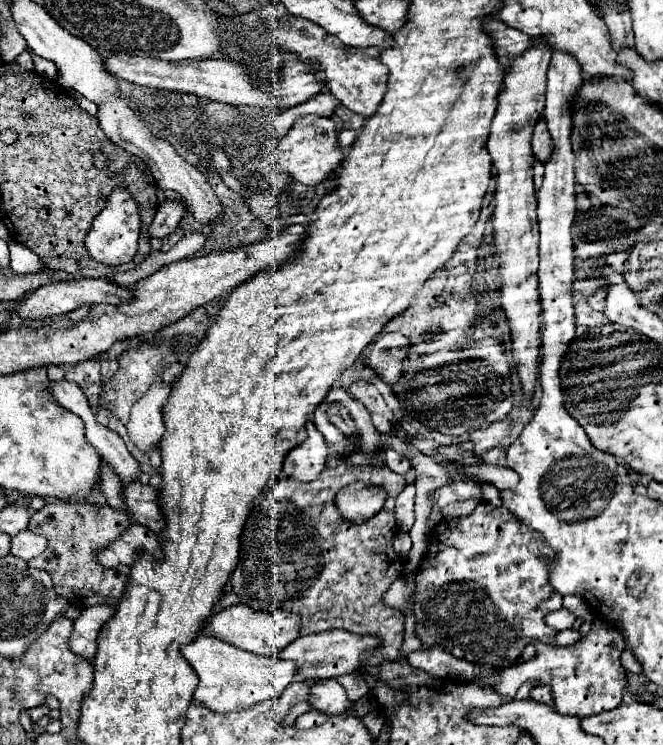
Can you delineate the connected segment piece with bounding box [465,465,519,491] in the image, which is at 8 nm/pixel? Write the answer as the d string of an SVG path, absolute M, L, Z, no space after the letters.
M465 465L465 473L467 475L473 475L473 469L475 469L475 473L477 473L479 479L493 483L499 491L513 489L517 485L517 481L519 481L519 475L513 473L513 469L509 469L509 467L495 467L495 465L469 467L469 465Z

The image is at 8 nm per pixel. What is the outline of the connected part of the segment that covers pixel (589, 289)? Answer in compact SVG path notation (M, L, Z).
M587 277L585 281L575 281L575 283L573 283L573 291L583 293L585 297L593 295L593 293L595 293L597 289L601 289L601 287L605 287L605 281L601 281L599 277Z

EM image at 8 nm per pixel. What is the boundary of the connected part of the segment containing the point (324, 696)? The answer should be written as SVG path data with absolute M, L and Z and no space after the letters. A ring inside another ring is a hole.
M323 679L323 681L313 683L309 703L313 705L313 709L325 711L329 715L341 715L353 705L347 699L345 689L337 679Z

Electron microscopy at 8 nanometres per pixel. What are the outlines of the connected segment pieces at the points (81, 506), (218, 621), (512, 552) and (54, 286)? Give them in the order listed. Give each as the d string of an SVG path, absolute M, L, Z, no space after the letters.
M49 501L29 519L27 529L37 535L43 535L49 541L47 549L39 557L33 557L29 561L29 567L45 569L53 579L55 593L59 597L65 597L69 605L77 609L119 601L127 589L131 567L103 567L97 561L97 553L117 541L129 529L129 525L131 519L123 511L115 511L109 505Z
M231 605L219 613L213 613L203 631L207 635L219 637L227 643L233 643L241 649L259 653L259 655L271 655L279 657L281 649L289 645L289 641L295 641L299 637L299 625L297 625L297 615L295 613L285 613L285 611L275 611L275 613L265 613L265 611L255 611L247 605Z
M481 503L477 505L477 509L467 515L467 517L455 517L455 519L445 519L441 521L441 525L435 525L429 533L429 547L421 559L421 567L415 575L415 595L413 595L413 613L417 617L417 637L423 641L423 647L427 643L439 643L445 647L445 651L453 653L455 657L473 661L473 663L483 663L483 665L497 665L497 667L509 667L513 663L517 663L523 647L531 641L531 639L539 639L545 643L551 643L555 633L553 629L549 629L543 621L545 613L557 611L561 609L561 595L557 595L557 591L549 585L547 581L547 569L545 569L545 561L549 561L549 549L545 549L545 545L541 545L541 537L537 537L537 533L533 533L531 529L525 529L517 517L513 517L513 513L509 513L505 507L491 507L489 503Z
M81 279L81 281L51 281L31 293L27 293L23 299L7 303L7 307L11 311L11 317L17 317L17 319L45 319L45 317L69 313L69 311L77 309L81 303L87 303L87 305L115 303L115 305L119 305L129 299L131 299L129 289L117 287L117 285L109 283L107 279Z

